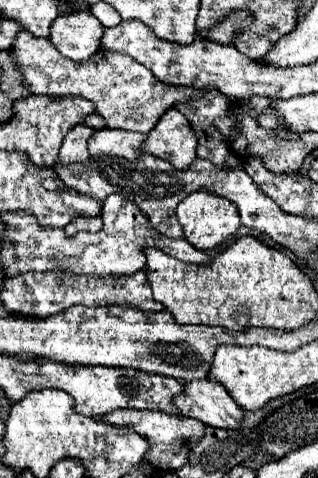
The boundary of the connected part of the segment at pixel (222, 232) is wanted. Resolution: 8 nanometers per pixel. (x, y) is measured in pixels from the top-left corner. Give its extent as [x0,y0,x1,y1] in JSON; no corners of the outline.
[176,188,240,250]

